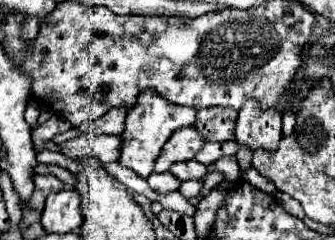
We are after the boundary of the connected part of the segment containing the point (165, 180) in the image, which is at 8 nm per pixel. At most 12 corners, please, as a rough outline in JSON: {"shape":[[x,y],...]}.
{"shape":[[151,173],[147,183],[161,195],[177,191],[181,181],[167,173]]}

